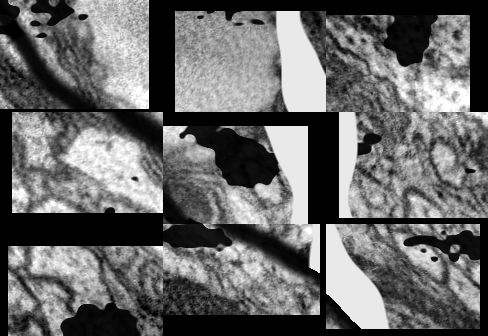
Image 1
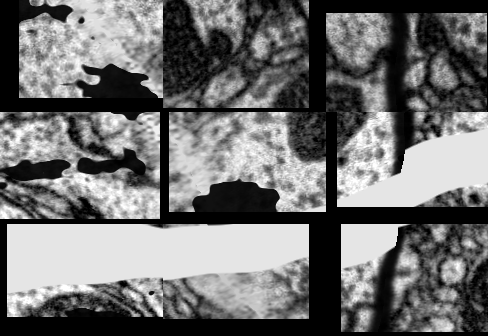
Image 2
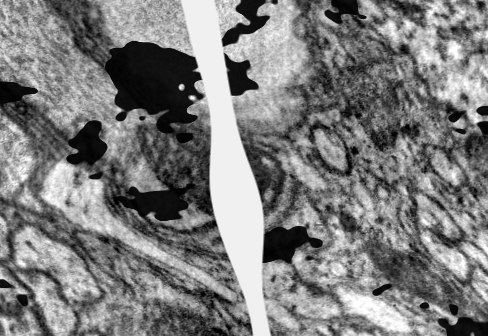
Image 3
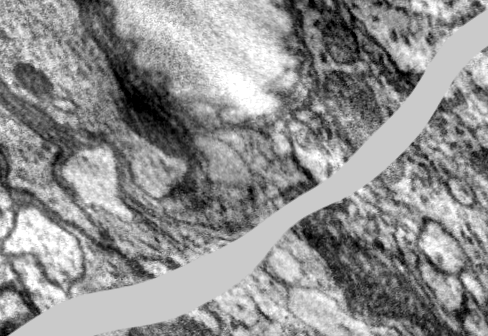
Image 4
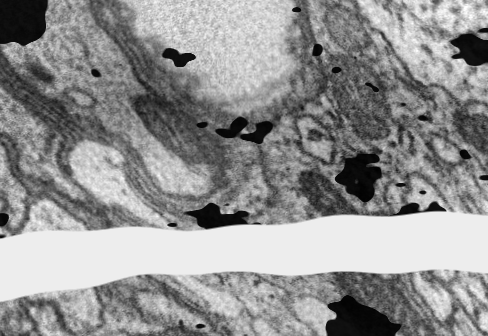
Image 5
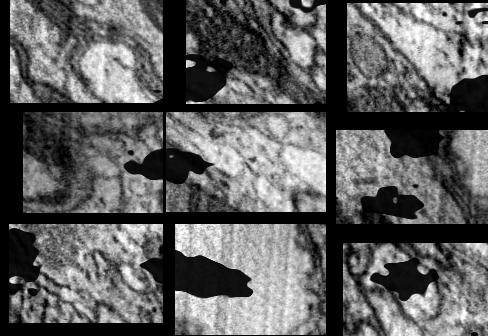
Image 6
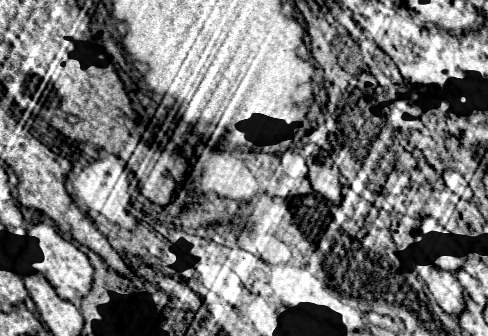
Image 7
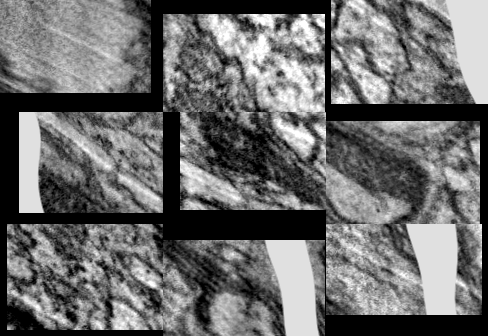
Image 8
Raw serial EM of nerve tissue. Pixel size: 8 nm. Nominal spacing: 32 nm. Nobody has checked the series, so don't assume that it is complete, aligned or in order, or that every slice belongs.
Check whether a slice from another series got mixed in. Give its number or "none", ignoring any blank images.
2

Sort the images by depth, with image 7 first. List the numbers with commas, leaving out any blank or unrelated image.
7, 4, 6, 5, 8, 3, 1

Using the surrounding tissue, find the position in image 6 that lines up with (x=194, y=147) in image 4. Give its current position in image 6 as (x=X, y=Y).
(x=65, y=150)

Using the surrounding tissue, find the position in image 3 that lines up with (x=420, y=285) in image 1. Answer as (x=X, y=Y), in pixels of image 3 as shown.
(x=441, y=280)

